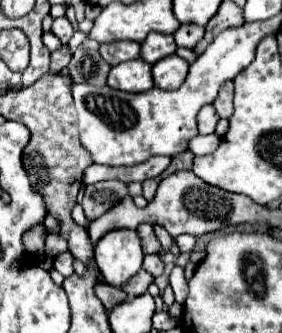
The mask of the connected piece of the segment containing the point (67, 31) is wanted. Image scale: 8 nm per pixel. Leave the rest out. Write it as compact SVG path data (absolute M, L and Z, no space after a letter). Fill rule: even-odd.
M57 17L57 19L53 19L53 35L59 37L59 41L61 41L63 45L73 37L73 33L75 33L75 29L73 29L73 25L69 23L67 17Z

